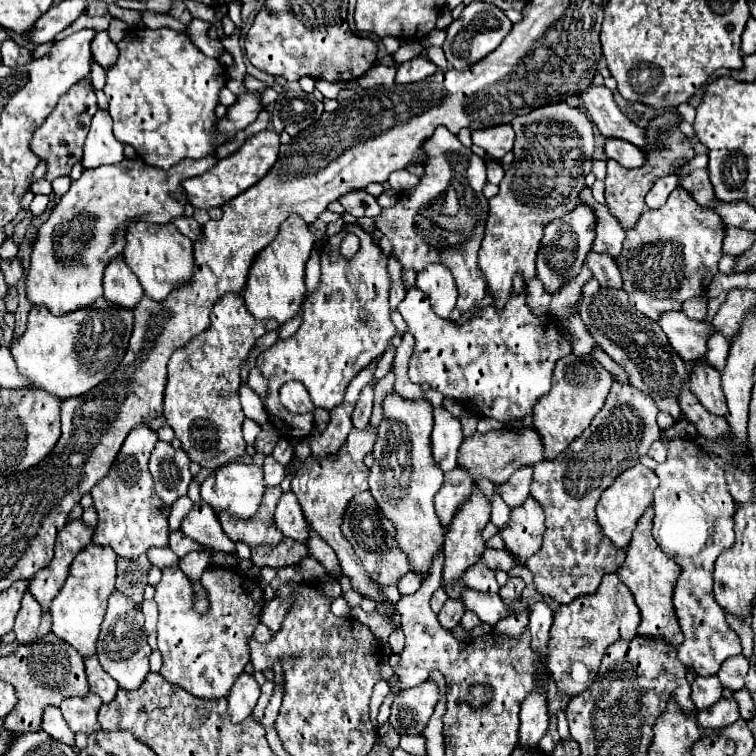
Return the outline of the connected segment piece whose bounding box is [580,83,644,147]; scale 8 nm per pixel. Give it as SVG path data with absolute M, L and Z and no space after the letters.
M590 85L580 93L580 99L590 115L590 121L604 137L626 139L638 147L644 147L644 129L636 127L612 99L612 91L606 85Z

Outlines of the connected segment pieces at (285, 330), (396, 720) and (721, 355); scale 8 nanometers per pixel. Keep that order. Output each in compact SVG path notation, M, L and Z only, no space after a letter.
M298 313L298 317L294 317L292 321L286 321L286 325L282 325L282 327L280 327L280 337L282 337L282 339L286 339L286 337L294 335L294 333L296 333L296 329L300 327L300 323L302 323L302 313Z
M432 679L404 689L394 697L390 725L400 735L420 735L434 711L434 705L440 697L438 685Z
M704 319L704 321L712 327L712 335L710 335L710 339L708 339L706 359L708 359L708 363L710 363L712 367L716 367L718 371L722 371L722 367L724 367L724 363L726 363L726 357L728 357L728 353L730 353L730 343L728 343L728 339L714 327L712 319Z

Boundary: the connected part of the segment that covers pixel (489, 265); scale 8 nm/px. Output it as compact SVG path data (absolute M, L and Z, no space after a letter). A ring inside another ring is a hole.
M488 163L488 181L498 185L500 193L488 201L490 213L486 221L484 241L478 251L478 267L484 273L492 305L500 311L510 293L512 293L512 279L514 275L522 275L524 281L530 281L536 275L536 251L542 239L544 227L566 213L570 213L578 205L578 193L584 187L586 175L538 175L538 179L522 179L522 175L514 175L514 165L504 169L498 163ZM504 177L504 179L502 179Z

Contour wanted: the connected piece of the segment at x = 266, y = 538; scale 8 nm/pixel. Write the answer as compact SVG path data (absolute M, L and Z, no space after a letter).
M268 487L260 509L250 519L238 519L234 515L218 515L224 533L232 541L244 541L246 545L274 545L284 535L274 525L274 507L282 495L280 487Z

